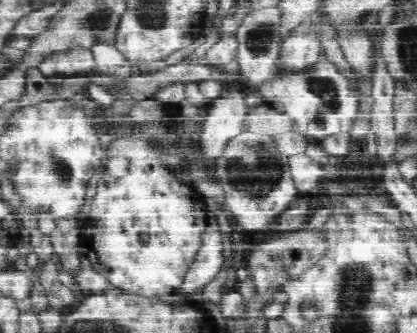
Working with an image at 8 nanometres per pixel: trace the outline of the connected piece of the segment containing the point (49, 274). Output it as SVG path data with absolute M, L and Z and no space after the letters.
M31 252L27 256L26 261L31 270L36 270L38 283L43 286L44 292L47 294L49 302L51 302L51 306L59 310L75 301L75 297L79 294L79 291L67 278L61 275L53 261L43 264L38 268L37 263L39 261L36 260L34 252Z

